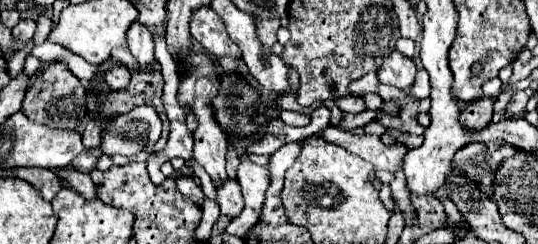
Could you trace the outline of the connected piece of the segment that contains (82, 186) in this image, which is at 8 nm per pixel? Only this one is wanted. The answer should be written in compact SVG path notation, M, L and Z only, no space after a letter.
M62 168L58 170L58 174L72 186L74 192L82 194L86 200L96 200L98 198L98 192L96 192L96 186L92 182L92 178L88 174L82 174L74 168Z

